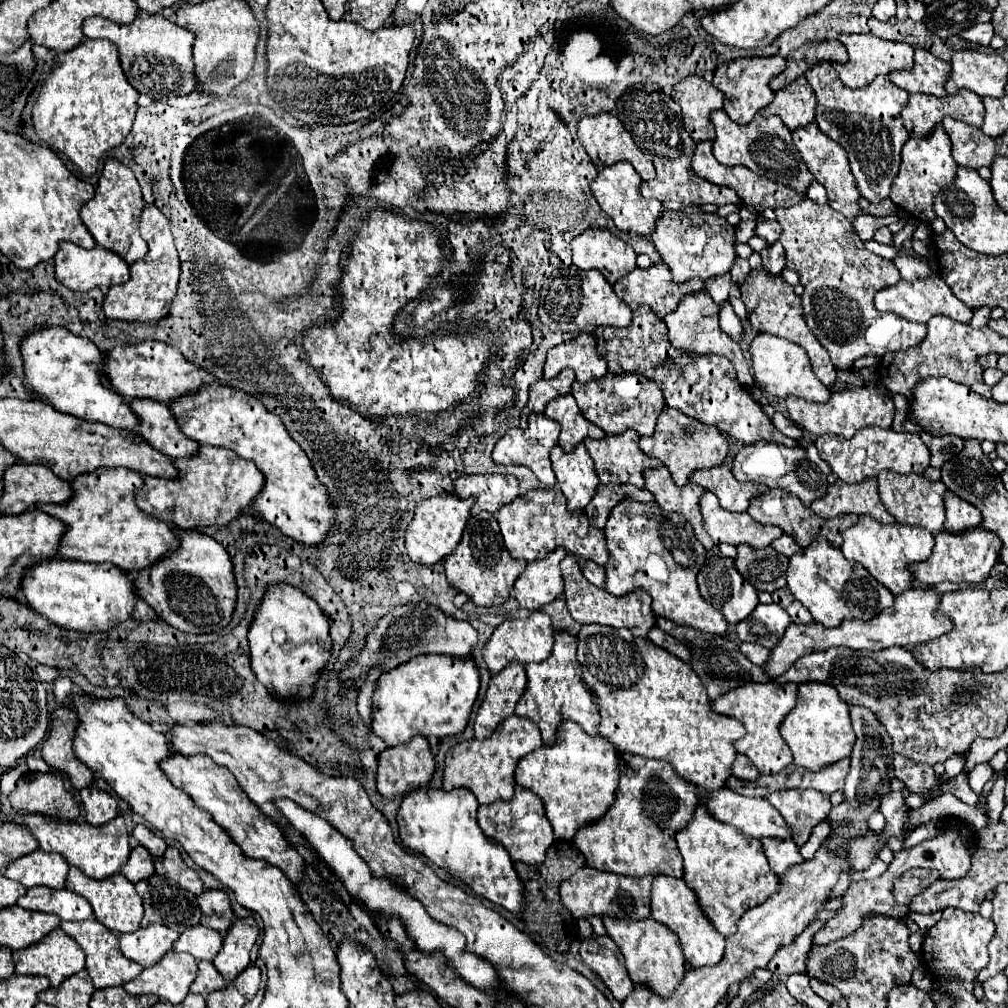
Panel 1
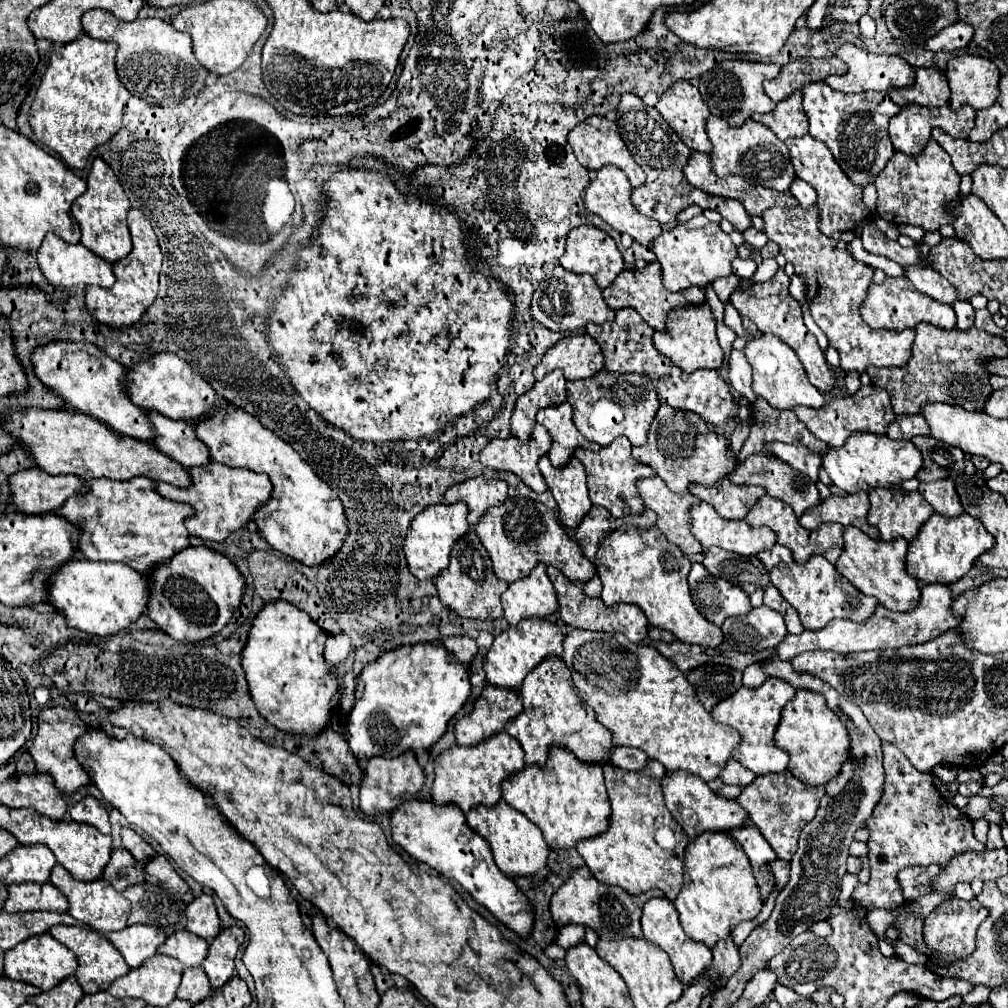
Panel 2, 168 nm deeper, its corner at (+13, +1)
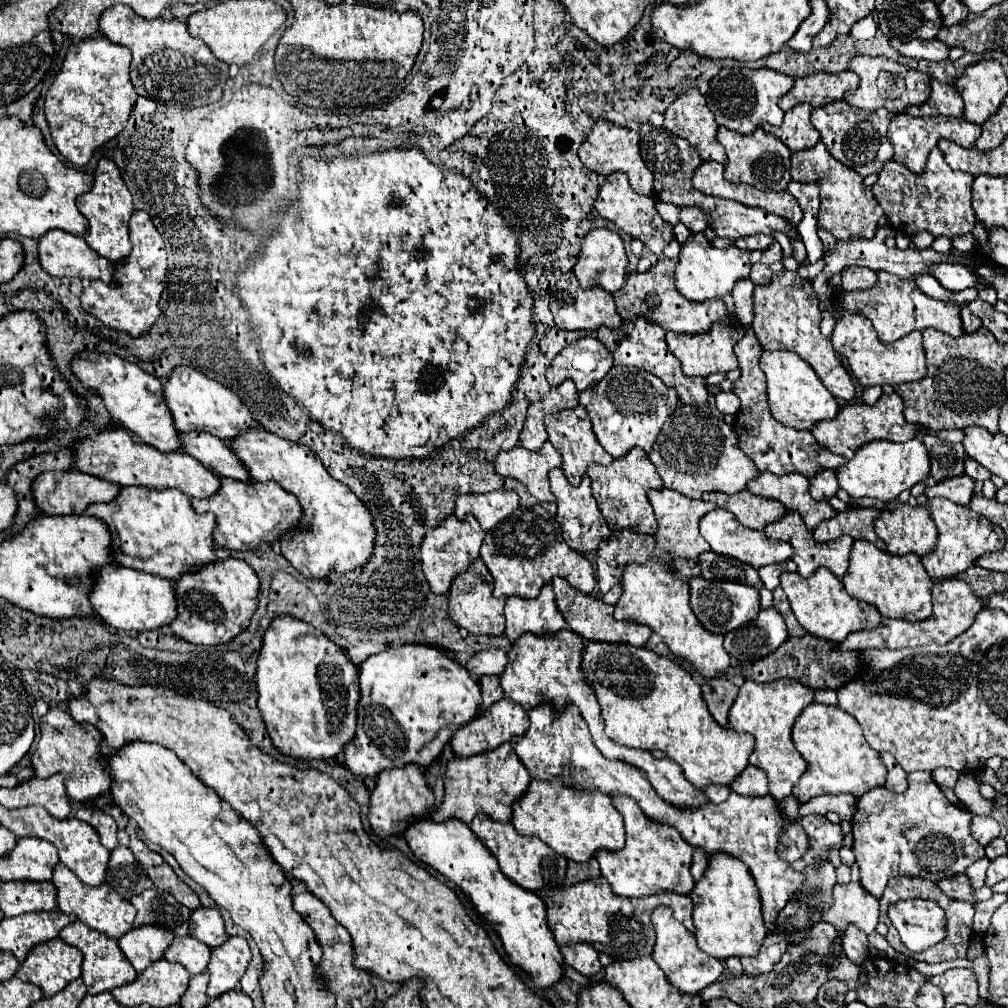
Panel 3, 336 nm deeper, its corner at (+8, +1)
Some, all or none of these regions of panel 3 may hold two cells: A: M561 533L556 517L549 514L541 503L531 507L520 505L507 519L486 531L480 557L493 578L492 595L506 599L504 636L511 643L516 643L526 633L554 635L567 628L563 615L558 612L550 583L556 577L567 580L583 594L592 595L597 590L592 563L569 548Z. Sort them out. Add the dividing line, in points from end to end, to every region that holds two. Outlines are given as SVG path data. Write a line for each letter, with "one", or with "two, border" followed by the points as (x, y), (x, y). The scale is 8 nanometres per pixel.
A: two, border (549, 583), (540, 589), (535, 598), (510, 595), (506, 599)

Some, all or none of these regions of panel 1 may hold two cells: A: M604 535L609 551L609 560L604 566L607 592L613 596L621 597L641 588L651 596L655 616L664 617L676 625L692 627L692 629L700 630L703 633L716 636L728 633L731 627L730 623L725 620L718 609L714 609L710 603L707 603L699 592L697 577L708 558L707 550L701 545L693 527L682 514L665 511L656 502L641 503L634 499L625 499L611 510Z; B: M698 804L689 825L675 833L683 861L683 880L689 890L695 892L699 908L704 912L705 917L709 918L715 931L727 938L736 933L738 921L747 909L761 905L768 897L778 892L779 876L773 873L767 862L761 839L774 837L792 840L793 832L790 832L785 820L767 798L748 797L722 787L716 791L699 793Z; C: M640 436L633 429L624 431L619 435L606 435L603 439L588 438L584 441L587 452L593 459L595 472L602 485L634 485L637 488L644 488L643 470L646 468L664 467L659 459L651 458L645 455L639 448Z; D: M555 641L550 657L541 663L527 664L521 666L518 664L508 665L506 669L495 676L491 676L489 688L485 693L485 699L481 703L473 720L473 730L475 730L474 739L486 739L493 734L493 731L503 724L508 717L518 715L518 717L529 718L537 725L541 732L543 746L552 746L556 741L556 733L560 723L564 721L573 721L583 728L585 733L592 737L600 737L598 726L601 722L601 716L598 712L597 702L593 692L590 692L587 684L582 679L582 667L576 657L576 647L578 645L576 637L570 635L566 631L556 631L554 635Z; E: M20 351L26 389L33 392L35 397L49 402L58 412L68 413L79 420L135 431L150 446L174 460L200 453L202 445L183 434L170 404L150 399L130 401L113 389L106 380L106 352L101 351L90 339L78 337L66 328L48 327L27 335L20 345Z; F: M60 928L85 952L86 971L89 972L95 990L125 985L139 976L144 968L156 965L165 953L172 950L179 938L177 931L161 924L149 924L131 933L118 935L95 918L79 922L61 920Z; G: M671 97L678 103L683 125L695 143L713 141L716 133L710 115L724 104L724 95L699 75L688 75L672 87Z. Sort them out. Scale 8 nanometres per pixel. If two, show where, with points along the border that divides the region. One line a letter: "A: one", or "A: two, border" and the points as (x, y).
A: one
B: two, border (699, 805), (716, 820), (732, 824), (744, 834), (760, 840)
C: one
D: two, border (524, 666), (527, 679), (526, 687), (515, 705), (514, 713)
E: two, border (131, 401), (129, 407), (136, 414), (138, 420), (135, 430)
F: two, border (119, 935), (117, 937), (120, 950), (128, 958), (144, 967)
G: one

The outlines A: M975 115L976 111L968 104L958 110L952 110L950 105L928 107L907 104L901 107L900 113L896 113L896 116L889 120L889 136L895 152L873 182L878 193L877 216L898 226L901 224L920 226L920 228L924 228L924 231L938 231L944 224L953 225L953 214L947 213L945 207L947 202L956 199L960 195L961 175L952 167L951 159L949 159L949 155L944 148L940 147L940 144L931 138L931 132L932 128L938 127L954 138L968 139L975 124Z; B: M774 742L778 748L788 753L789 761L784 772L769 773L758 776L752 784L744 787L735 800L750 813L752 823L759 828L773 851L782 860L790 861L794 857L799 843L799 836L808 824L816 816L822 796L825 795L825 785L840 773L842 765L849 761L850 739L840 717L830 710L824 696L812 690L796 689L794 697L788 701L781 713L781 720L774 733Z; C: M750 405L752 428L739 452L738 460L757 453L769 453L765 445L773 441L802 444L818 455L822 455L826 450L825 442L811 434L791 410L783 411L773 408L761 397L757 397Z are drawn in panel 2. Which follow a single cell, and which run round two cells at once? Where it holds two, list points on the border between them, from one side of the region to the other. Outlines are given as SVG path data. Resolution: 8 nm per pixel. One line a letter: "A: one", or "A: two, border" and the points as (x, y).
A: two, border (930, 137), (919, 153), (909, 154), (904, 151), (895, 151)
B: two, border (787, 768), (793, 775), (805, 783), (824, 785)
C: one

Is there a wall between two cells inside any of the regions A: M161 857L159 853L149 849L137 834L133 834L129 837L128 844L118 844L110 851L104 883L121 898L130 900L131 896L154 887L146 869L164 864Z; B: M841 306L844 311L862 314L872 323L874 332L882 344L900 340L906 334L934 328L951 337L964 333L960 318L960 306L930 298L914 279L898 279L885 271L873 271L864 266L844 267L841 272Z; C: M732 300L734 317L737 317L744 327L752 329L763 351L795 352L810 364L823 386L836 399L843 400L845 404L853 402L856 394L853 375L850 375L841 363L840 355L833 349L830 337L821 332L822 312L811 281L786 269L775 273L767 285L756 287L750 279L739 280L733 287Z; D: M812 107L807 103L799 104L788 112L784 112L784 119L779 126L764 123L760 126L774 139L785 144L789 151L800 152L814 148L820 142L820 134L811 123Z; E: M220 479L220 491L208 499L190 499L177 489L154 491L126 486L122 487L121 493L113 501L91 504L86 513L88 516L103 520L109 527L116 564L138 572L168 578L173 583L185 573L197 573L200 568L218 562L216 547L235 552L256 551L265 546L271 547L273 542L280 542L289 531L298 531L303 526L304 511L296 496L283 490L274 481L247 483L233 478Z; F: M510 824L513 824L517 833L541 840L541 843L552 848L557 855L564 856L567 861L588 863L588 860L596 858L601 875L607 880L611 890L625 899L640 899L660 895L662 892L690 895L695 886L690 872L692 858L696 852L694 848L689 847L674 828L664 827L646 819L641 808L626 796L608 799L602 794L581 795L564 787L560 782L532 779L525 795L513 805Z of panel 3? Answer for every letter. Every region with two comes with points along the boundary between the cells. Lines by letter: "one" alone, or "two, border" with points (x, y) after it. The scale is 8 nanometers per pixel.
A: two, border (127, 844), (134, 858), (146, 868)
B: two, border (876, 271), (875, 282), (872, 285), (841, 292)
C: two, border (756, 287), (752, 291), (754, 317), (749, 327)
D: one
E: two, border (192, 499), (191, 504), (196, 511), (210, 512), (215, 517), (212, 535), (216, 546)
F: two, border (612, 799), (611, 803), (623, 821), (624, 845), (619, 850), (601, 850), (594, 857)

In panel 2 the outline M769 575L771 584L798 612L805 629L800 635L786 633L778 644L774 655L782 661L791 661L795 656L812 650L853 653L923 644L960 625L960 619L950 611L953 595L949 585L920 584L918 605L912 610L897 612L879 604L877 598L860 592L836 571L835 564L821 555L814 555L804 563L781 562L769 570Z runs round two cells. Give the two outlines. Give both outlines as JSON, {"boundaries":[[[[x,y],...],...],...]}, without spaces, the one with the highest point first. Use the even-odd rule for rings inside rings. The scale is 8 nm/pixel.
{"boundaries":[[[[814,555],[804,563],[781,562],[769,570],[769,575],[771,584],[778,588],[784,600],[798,612],[804,629],[820,630],[834,619],[845,619],[856,623],[865,622],[879,604],[877,598],[860,592],[852,582],[843,578],[836,571],[835,564],[831,564],[821,555]]],[[[940,583],[920,584],[920,601],[912,610],[897,612],[882,604],[877,604],[872,615],[865,622],[856,623],[845,619],[834,619],[820,630],[803,630],[800,635],[786,633],[784,639],[775,649],[775,657],[782,661],[791,661],[806,651],[831,650],[843,653],[853,653],[877,649],[893,649],[903,646],[913,646],[929,642],[948,630],[957,629],[960,619],[952,615],[950,606],[953,595],[949,585]]]]}

